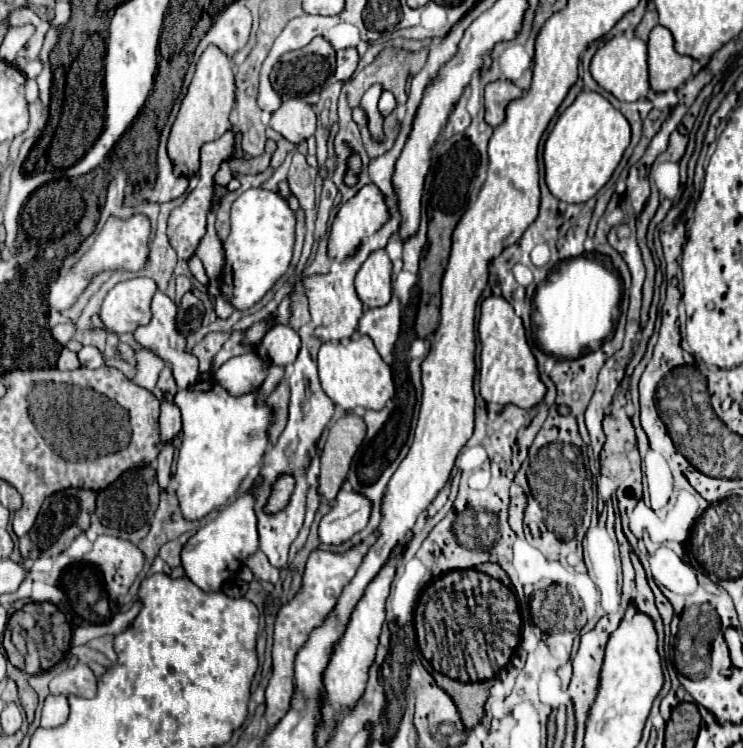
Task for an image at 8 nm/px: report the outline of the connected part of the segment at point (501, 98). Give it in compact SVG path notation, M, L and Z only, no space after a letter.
M495 80L485 86L485 122L489 126L499 126L505 120L505 108L511 100L521 98L523 90L509 80Z

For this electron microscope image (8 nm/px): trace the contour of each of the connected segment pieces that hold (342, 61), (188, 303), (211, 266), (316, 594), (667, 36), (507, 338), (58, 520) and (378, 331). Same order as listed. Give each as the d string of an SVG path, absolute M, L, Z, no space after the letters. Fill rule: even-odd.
M347 48L347 50L339 50L337 52L337 70L335 70L335 78L341 82L347 82L355 68L357 68L357 50L355 48Z
M187 292L177 308L177 318L175 318L175 324L177 324L177 330L187 336L195 330L201 328L201 320L203 320L203 314L205 314L205 308L201 304L201 300L193 294L193 292Z
M209 212L209 216L207 216L207 232L205 232L203 240L199 242L199 248L197 248L195 256L203 262L207 276L211 280L217 280L217 276L221 274L221 264L225 262L225 258L223 258L221 240L217 238L217 232L215 232L213 224L215 224L215 212Z
M361 542L353 550L345 554L333 554L325 550L313 550L305 574L303 574L303 586L299 594L281 606L277 622L275 622L275 638L273 638L273 676L267 686L267 712L265 718L269 726L277 724L281 716L285 716L289 710L289 692L293 692L293 656L297 654L297 648L305 644L309 638L309 632L325 620L325 616L333 610L333 604L337 602L337 596L341 594L341 588L353 578L353 572L357 572L357 564L361 564L363 556L367 552L367 544Z
M655 26L647 40L647 68L649 84L655 92L677 90L685 80L693 76L691 56L677 54L673 48L673 36L665 26Z
M489 296L481 302L479 316L479 340L481 340L481 368L479 388L485 402L515 404L519 408L533 408L545 396L545 386L539 380L535 356L525 340L525 328L513 306L501 296Z
M67 488L57 494L51 494L37 516L37 522L33 530L29 530L21 540L19 540L19 550L21 556L37 558L37 556L55 556L63 550L69 548L69 544L89 528L91 524L91 514L95 512L95 500L97 492L95 490L83 490L83 488Z
M393 296L387 306L365 310L361 320L359 320L357 330L361 334L371 336L381 358L387 364L391 364L393 346L395 346L395 340L399 336L399 326L401 326L401 306L399 306L397 296Z

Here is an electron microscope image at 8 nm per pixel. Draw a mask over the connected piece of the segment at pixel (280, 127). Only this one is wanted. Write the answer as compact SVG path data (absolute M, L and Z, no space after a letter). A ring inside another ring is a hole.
M285 98L281 108L271 114L271 128L283 134L293 144L307 140L315 134L317 128L317 114L311 104L303 98Z

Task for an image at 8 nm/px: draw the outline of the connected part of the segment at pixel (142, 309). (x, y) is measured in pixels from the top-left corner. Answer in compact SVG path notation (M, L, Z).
M131 278L109 290L101 306L101 322L109 332L135 332L151 320L151 298L157 284L149 278Z

